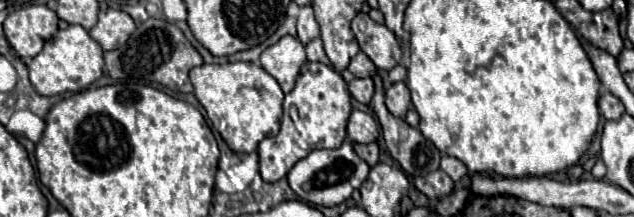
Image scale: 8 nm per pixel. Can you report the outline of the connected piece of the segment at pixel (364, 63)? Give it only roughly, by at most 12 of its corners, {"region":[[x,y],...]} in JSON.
{"region":[[363,52],[351,60],[349,70],[357,78],[377,74],[375,64]]}

